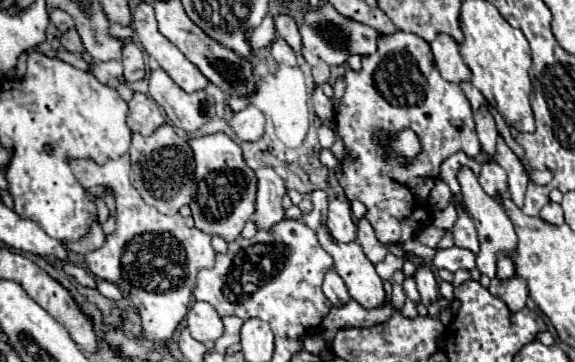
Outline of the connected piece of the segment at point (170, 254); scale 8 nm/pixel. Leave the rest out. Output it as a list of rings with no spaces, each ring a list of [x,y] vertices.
[[[128,154],[108,160],[102,166],[88,158],[78,158],[70,162],[70,168],[80,182],[106,184],[116,194],[116,232],[106,238],[106,244],[100,250],[86,254],[88,272],[128,292],[140,312],[144,336],[148,340],[170,340],[182,318],[188,314],[198,270],[214,266],[216,252],[210,244],[212,236],[198,228],[188,228],[180,214],[168,216],[160,214],[154,206],[148,206],[130,184]]]

